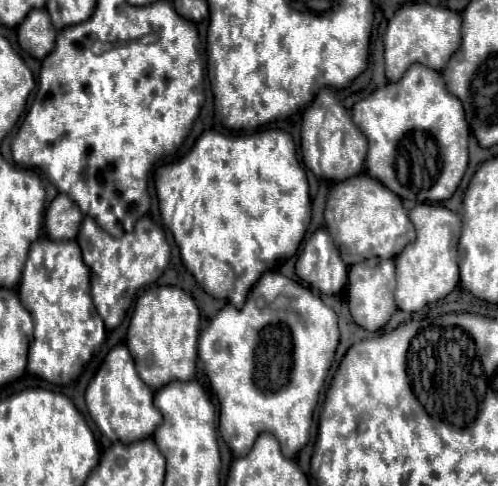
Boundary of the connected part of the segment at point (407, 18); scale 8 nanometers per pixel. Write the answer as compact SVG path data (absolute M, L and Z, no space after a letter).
M414 3L400 7L384 33L384 57L388 81L398 81L406 73L406 69L414 63L422 63L430 69L440 71L460 45L462 37L460 27L462 15L446 7L434 7L428 3Z

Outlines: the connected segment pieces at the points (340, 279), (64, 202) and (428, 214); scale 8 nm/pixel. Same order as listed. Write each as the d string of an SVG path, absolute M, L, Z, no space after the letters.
M324 227L314 231L304 243L298 255L296 275L314 291L326 295L340 293L346 285L348 267L340 259L340 253Z
M58 195L46 211L46 233L54 241L74 239L78 235L82 219L84 215L78 205L68 195Z
M428 203L416 205L410 211L410 221L416 227L416 241L396 257L396 305L402 311L420 311L428 303L446 297L458 285L458 261L454 235L460 233L460 215Z

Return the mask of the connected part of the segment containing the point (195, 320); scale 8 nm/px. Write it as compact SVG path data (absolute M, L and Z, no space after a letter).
M170 285L146 289L134 305L126 335L126 345L144 383L152 389L158 389L174 379L192 379L196 373L199 332L200 313L192 295L182 291L180 287Z

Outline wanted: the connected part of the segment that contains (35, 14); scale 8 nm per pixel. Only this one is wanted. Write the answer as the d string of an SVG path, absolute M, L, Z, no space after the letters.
M46 9L30 11L24 23L18 27L20 47L36 59L44 59L54 49L54 39L56 29L50 23L50 15L46 15Z

